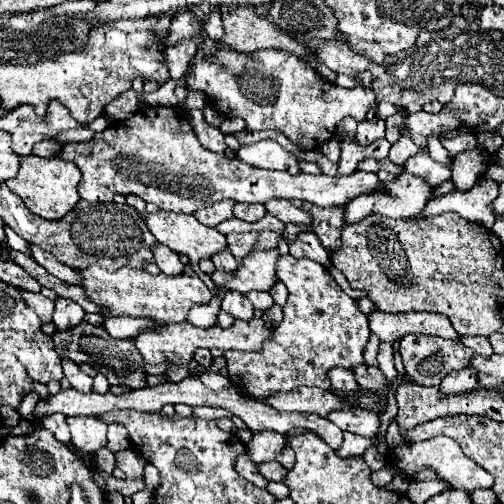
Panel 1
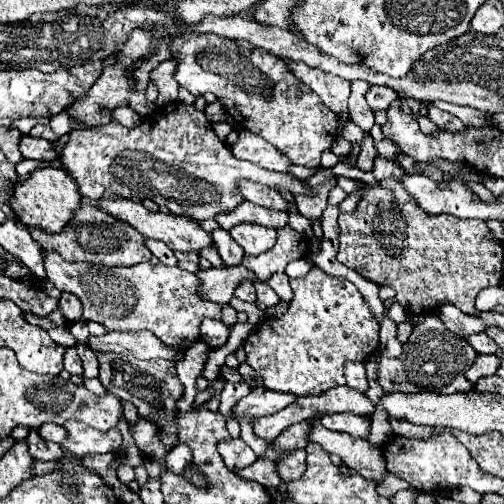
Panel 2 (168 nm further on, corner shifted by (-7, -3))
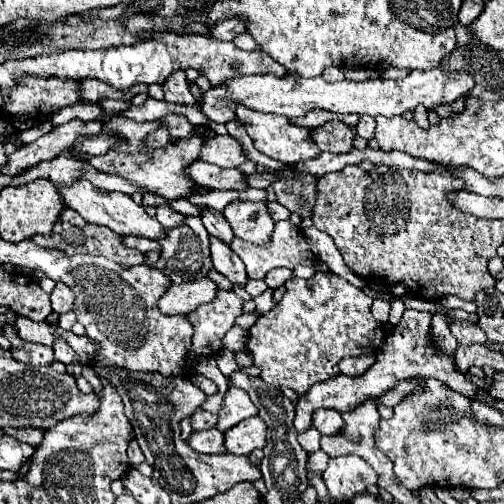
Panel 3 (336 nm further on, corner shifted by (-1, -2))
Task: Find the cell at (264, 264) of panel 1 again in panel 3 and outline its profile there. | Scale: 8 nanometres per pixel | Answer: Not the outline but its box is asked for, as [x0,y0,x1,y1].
[157,278,217,316]

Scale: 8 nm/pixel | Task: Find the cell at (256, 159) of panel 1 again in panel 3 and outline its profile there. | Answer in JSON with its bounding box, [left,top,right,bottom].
[199,134,245,168]

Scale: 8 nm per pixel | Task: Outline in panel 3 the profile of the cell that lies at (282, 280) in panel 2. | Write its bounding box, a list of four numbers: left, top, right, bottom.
[265,268,293,288]

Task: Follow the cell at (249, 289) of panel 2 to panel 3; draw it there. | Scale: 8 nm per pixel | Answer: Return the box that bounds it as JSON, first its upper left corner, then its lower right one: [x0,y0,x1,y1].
[209,236,247,284]

